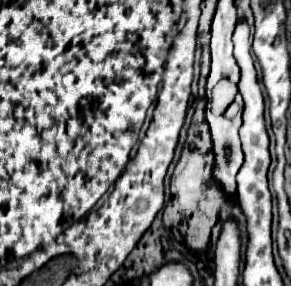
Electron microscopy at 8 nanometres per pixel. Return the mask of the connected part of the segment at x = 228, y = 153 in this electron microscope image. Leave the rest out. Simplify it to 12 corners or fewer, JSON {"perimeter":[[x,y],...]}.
{"perimeter":[[240,92],[224,112],[208,104],[218,170],[214,176],[236,194],[236,174],[244,158],[238,128]]}

